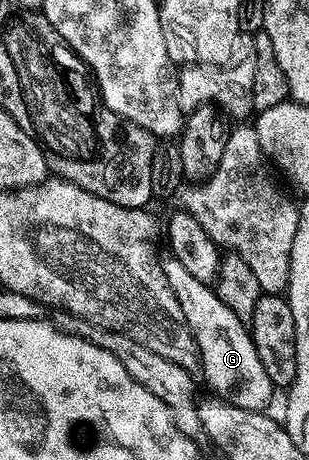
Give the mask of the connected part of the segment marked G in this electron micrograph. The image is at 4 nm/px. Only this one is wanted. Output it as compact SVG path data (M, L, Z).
M165 255L165 258L162 256L159 262L175 299L179 299L179 307L183 307L183 319L187 319L187 327L191 327L193 332L197 353L201 356L201 373L203 378L205 377L206 383L213 388L210 390L216 396L231 402L235 407L264 410L265 404L272 399L273 393L275 394L275 386L271 383L271 379L267 379L267 371L263 371L263 363L259 363L259 355L255 351L253 334L248 324L241 321L239 315L235 315L235 311L231 311L231 307L227 307L227 303L223 303L223 299L219 299L213 285L199 283L199 279L195 279L195 275L191 275L183 268L183 263L179 263L179 259Z

